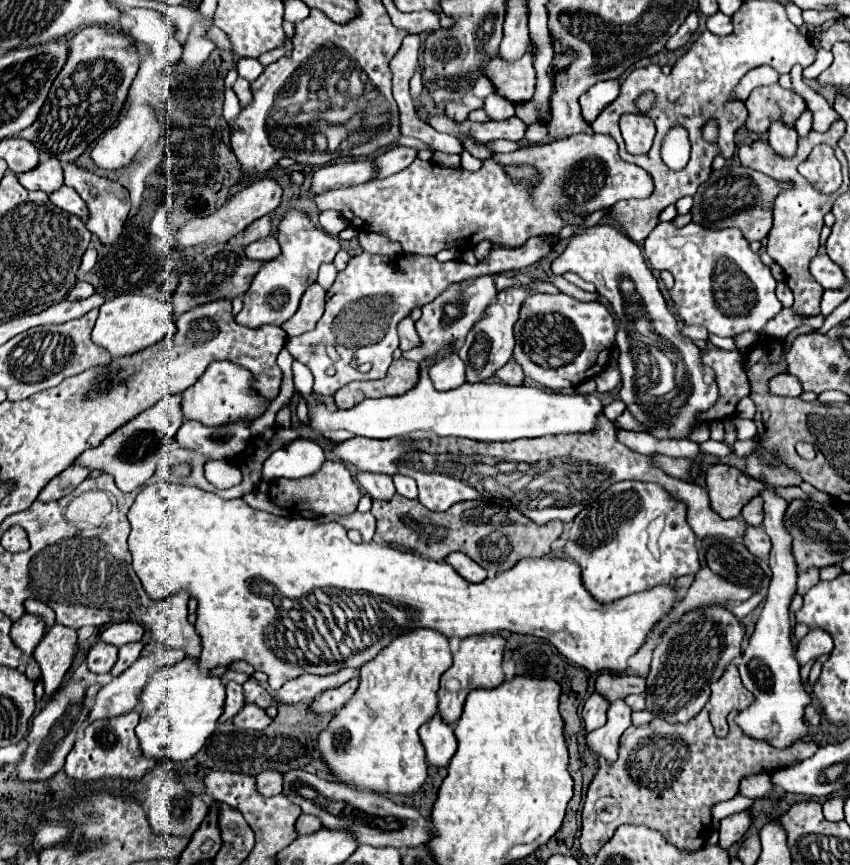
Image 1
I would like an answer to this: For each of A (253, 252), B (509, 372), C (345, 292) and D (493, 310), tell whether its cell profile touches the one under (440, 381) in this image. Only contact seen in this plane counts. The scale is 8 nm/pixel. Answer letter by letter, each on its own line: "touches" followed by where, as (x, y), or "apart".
A: apart
B: apart
C: apart
D: touches (465, 365)

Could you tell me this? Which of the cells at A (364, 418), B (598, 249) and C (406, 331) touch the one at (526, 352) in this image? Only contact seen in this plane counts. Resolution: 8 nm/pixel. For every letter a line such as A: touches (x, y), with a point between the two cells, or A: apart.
A: touches (550, 390)
B: touches (616, 325)
C: apart

